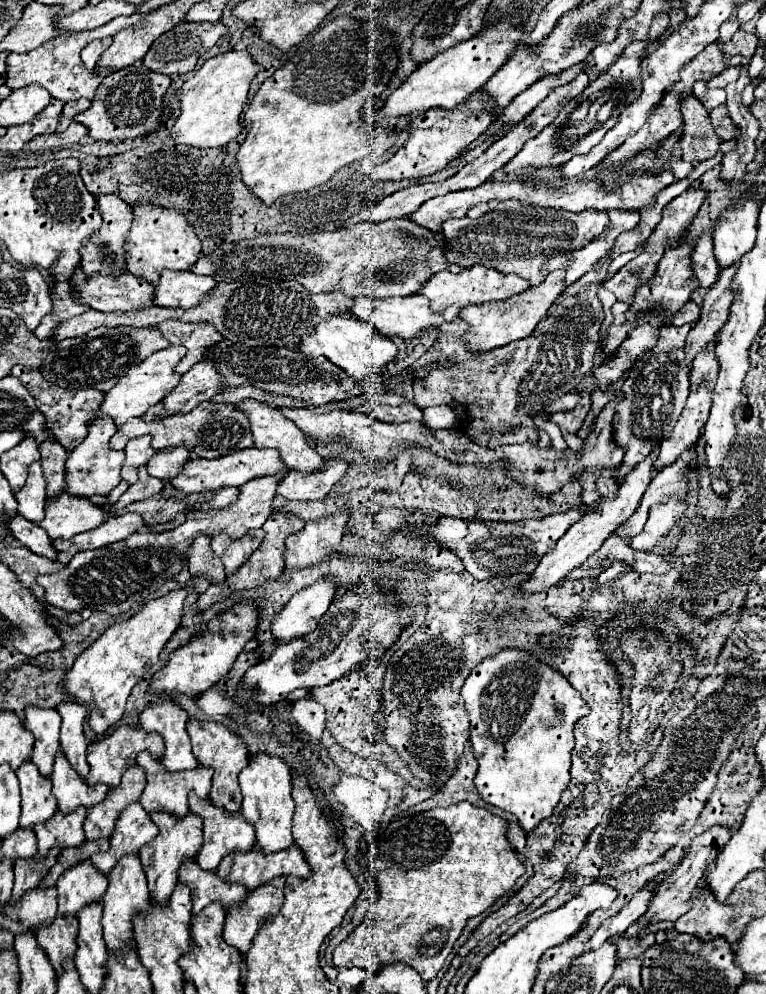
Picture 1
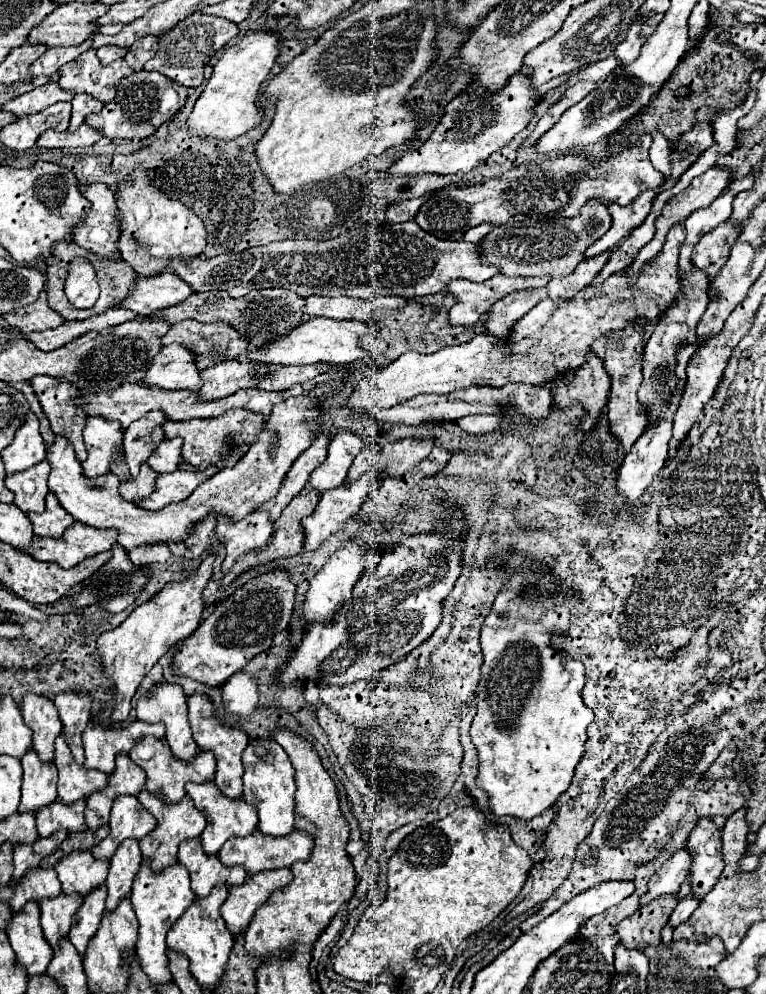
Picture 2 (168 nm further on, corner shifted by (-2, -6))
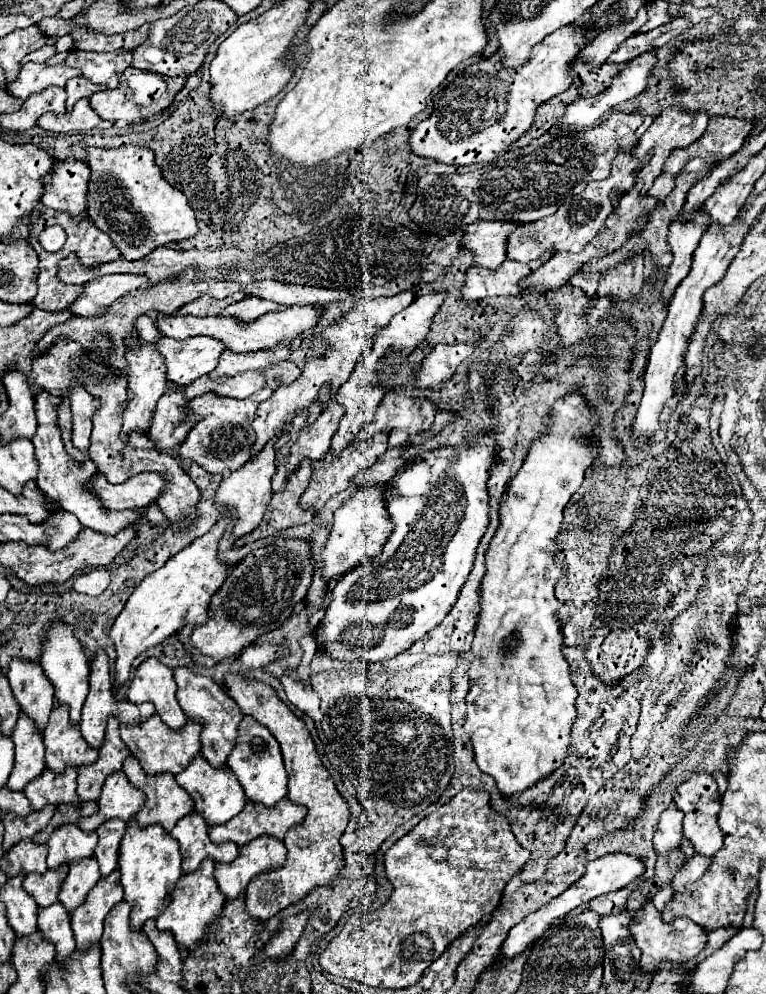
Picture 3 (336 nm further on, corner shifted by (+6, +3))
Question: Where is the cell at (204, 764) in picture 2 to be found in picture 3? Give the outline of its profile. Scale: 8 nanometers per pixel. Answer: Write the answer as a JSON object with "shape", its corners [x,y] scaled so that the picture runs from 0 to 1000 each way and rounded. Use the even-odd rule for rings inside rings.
{"shape":[[[201,717],[193,725],[180,727],[180,729],[157,729],[157,741],[170,758],[183,766],[185,774],[193,780],[204,780],[204,778],[235,778],[248,766],[251,762],[261,756],[261,737],[264,731],[258,731],[258,727],[248,727],[243,725],[243,729],[235,735],[225,735],[222,731],[217,731],[217,727]]]}

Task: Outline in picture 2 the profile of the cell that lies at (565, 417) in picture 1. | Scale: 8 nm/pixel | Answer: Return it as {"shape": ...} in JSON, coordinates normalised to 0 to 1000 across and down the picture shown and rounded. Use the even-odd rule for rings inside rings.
{"shape":[[[773,354],[768,356],[768,364],[749,372],[749,376],[752,382],[747,386],[736,386],[734,382],[728,382],[728,386],[723,388],[723,406],[731,412],[739,412],[747,406],[757,406],[762,419],[755,427],[755,433],[768,435],[791,410],[796,378],[789,372],[789,364]]]}

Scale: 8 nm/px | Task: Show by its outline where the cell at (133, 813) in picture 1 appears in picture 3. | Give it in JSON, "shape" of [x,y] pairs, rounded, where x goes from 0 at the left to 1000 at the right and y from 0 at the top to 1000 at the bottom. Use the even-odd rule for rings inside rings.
{"shape":[[[151,776],[149,780],[138,782],[133,800],[128,804],[128,816],[117,822],[107,822],[102,826],[102,832],[117,838],[117,836],[125,836],[131,828],[149,822],[167,826],[175,818],[183,816],[188,806],[191,806],[188,796],[167,788],[162,776]]]}

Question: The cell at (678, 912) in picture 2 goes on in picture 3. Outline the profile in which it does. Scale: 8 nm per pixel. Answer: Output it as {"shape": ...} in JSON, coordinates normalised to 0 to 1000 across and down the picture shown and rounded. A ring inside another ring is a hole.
{"shape":[[[906,858],[906,862],[898,864],[898,866],[888,872],[885,880],[880,880],[880,884],[877,884],[880,894],[883,894],[885,898],[893,896],[893,890],[896,890],[896,888],[903,888],[903,886],[909,886],[909,884],[914,884],[914,882],[919,880],[919,876],[924,874],[924,870],[927,870],[927,864],[924,864],[922,860]]]}

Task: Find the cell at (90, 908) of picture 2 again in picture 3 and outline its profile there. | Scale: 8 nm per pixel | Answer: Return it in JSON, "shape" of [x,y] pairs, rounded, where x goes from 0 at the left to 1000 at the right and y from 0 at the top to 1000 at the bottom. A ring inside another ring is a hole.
{"shape":[[[107,864],[107,868],[94,868],[86,880],[86,888],[81,888],[81,896],[76,898],[76,906],[94,919],[115,900],[115,896],[128,888],[131,876],[125,864]]]}

